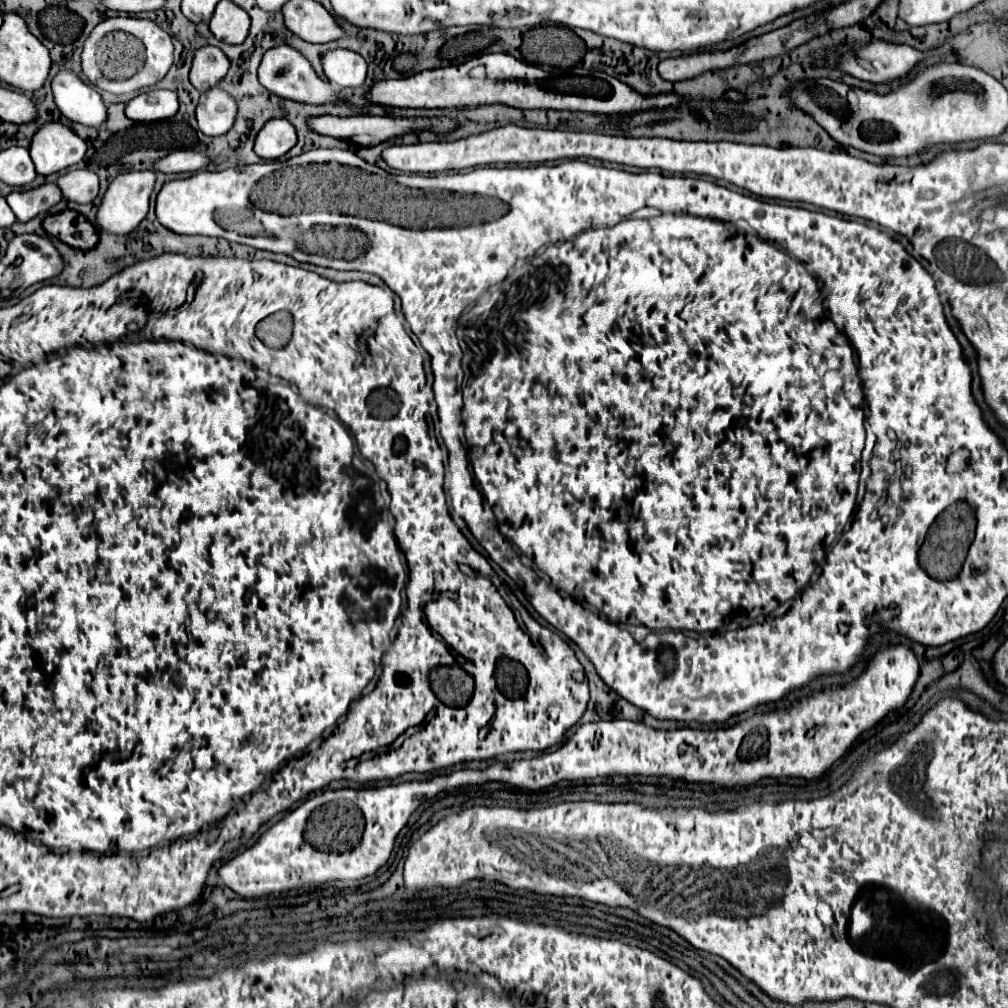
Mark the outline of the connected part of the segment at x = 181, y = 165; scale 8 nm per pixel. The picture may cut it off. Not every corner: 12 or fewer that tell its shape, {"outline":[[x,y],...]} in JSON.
{"outline":[[178,150],[154,162],[162,174],[194,172],[208,164],[202,152]]}

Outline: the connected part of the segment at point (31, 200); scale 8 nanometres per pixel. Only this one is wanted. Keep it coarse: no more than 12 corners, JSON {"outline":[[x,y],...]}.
{"outline":[[56,184],[6,196],[20,222],[62,200]]}

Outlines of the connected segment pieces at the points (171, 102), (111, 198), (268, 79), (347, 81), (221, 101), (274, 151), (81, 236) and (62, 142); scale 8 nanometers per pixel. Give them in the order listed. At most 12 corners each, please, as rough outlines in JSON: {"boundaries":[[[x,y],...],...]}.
{"boundaries":[[[150,90],[126,104],[134,122],[172,118],[178,98]],[[152,170],[120,174],[104,192],[98,230],[124,236],[148,214]],[[290,46],[270,48],[260,84],[306,104],[342,102]],[[352,50],[322,56],[326,78],[342,88],[366,80],[366,62]],[[218,86],[200,96],[196,120],[206,136],[226,134],[234,98]],[[270,120],[256,136],[254,152],[278,160],[296,144],[286,120]],[[74,210],[46,216],[46,234],[76,250],[98,242],[96,228]],[[46,122],[30,144],[38,174],[78,164],[86,142]]]}

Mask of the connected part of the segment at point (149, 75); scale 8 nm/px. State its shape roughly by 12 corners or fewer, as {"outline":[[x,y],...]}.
{"outline":[[106,18],[84,42],[94,86],[130,94],[172,66],[156,22]]}

